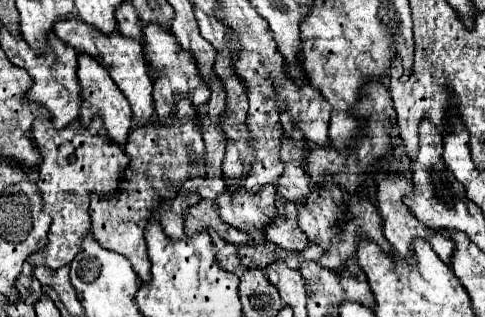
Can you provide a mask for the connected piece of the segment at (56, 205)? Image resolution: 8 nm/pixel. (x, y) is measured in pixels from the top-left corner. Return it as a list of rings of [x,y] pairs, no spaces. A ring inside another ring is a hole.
[[[94,115],[88,127],[82,127],[76,119],[76,123],[72,127],[64,127],[64,131],[56,131],[52,121],[42,123],[42,131],[36,131],[36,145],[40,145],[40,153],[44,155],[38,189],[42,193],[44,209],[52,217],[52,225],[48,231],[48,245],[42,251],[32,253],[28,261],[30,265],[48,265],[50,269],[60,269],[76,257],[82,237],[90,229],[90,193],[112,197],[114,191],[118,191],[130,159],[122,147],[116,147],[116,143],[104,135],[102,119],[98,115]]]

